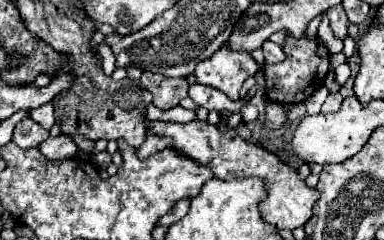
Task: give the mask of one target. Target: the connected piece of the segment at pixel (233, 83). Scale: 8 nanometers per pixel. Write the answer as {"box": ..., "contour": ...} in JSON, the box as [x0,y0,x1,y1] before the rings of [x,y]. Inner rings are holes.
{"box":[194,46,258,100],"contour":[[[222,46],[212,58],[200,62],[194,74],[200,84],[222,90],[230,100],[238,100],[244,80],[254,76],[256,70],[258,66],[250,54],[230,52],[228,46]]]}

